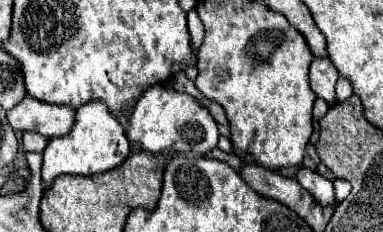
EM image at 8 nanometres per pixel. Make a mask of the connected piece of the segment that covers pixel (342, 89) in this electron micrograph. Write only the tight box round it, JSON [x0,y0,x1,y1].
[337,77,353,101]

